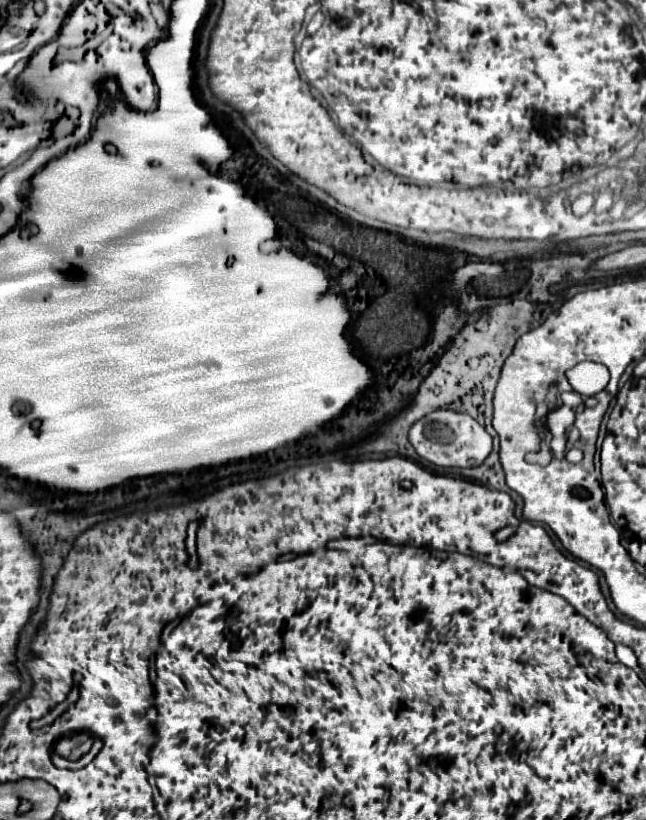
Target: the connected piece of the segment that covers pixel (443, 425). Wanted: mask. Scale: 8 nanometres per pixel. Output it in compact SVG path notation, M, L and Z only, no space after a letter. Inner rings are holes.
M438 409L416 421L410 429L410 443L416 453L438 467L478 467L492 451L492 437L470 415Z

